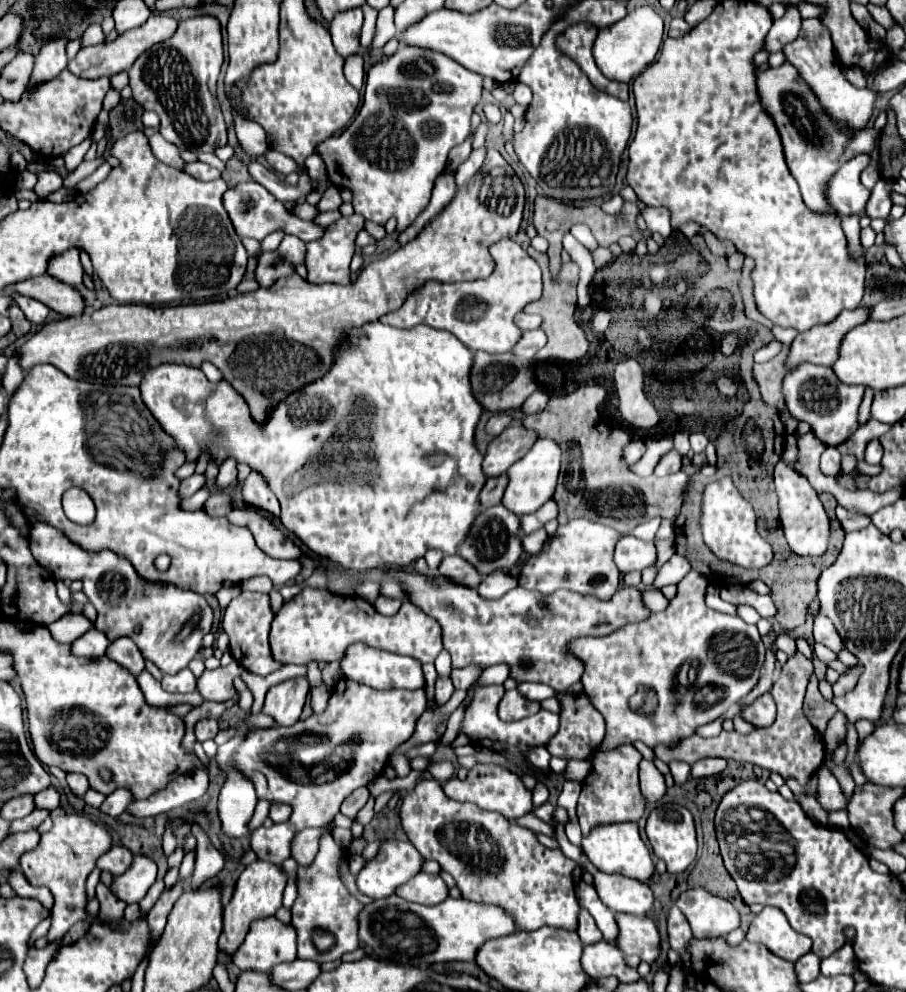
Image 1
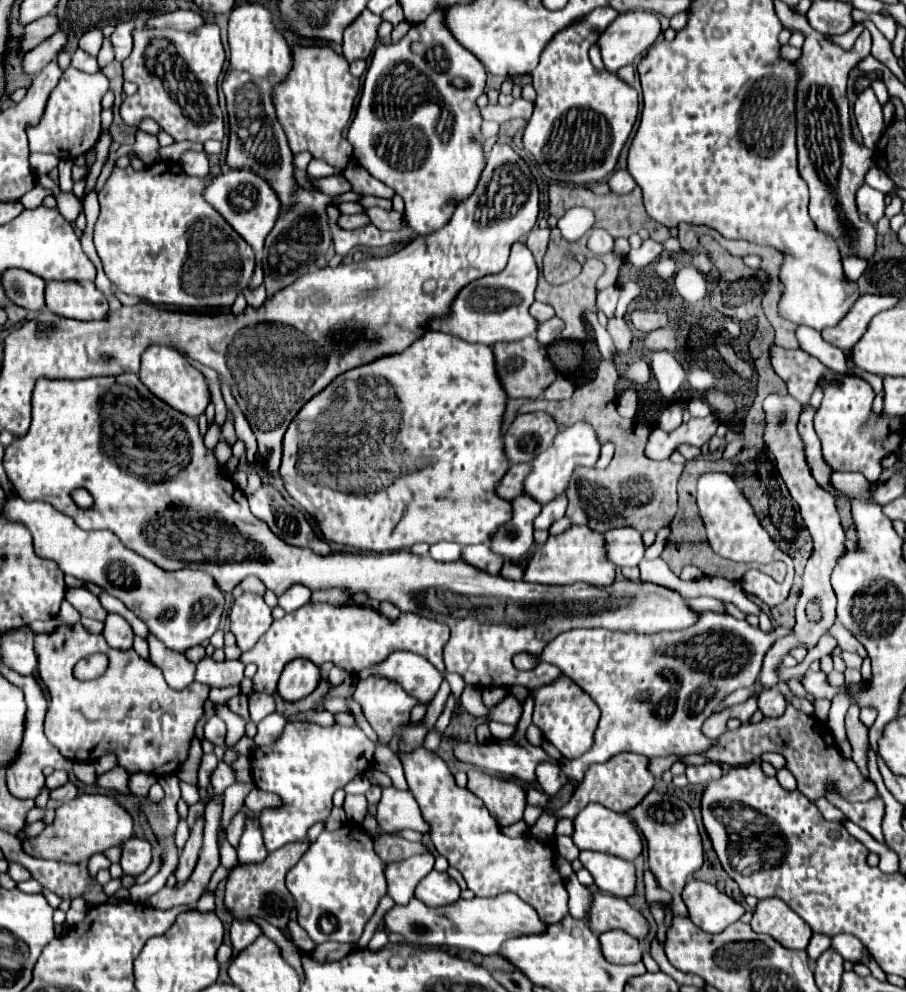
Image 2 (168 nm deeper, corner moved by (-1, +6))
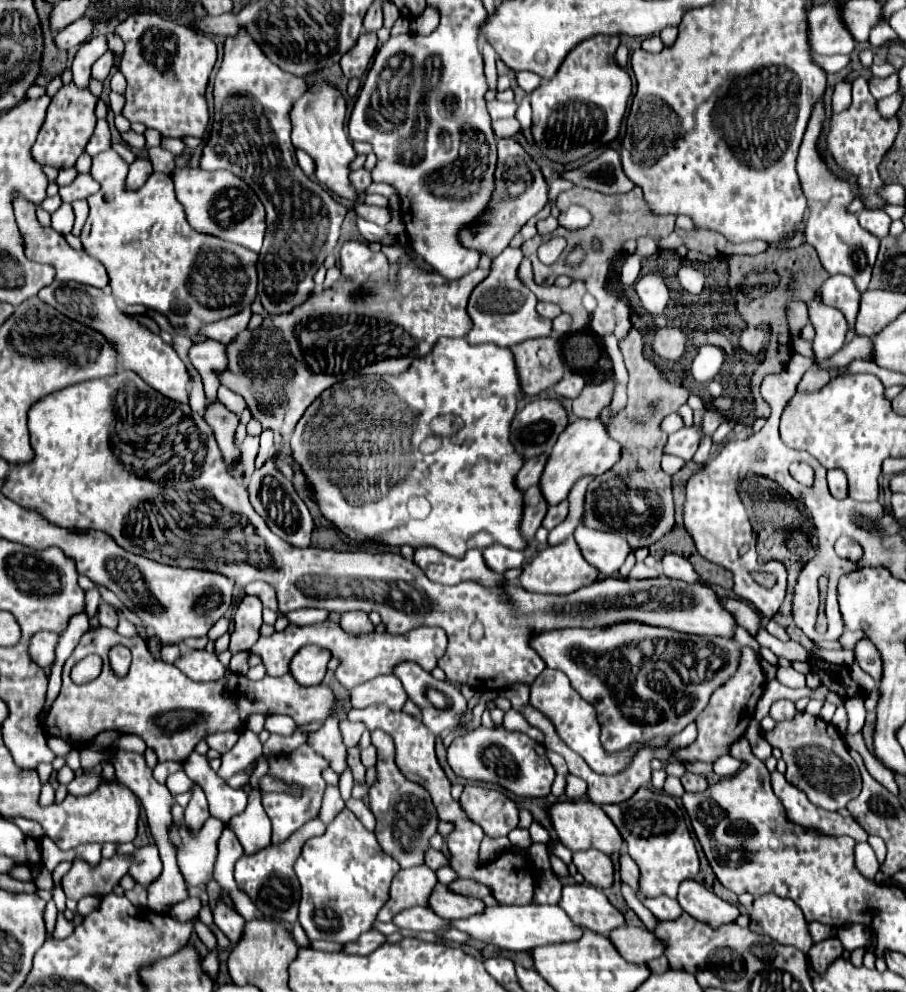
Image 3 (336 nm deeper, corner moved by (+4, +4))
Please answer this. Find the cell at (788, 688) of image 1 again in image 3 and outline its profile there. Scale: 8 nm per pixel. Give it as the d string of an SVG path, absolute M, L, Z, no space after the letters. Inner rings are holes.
M796 713L794 719L780 721L772 731L766 731L764 739L782 751L788 765L786 779L802 789L814 805L826 811L838 811L846 807L848 801L858 797L862 785L858 767L844 745L844 737L832 723L826 723L820 717L812 717L808 713Z

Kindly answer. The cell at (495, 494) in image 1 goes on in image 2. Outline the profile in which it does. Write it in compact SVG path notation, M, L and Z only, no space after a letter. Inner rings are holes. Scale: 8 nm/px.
M529 463L511 465L497 487L499 495L505 499L513 499L515 495L521 495L523 493L523 479L527 477L527 471L529 471Z

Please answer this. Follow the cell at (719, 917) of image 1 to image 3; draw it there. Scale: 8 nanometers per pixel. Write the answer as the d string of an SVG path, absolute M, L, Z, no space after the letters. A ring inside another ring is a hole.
M692 879L682 881L678 891L678 903L686 913L690 913L698 921L708 923L712 929L718 929L726 923L734 923L740 915L738 907L722 901L718 895Z

